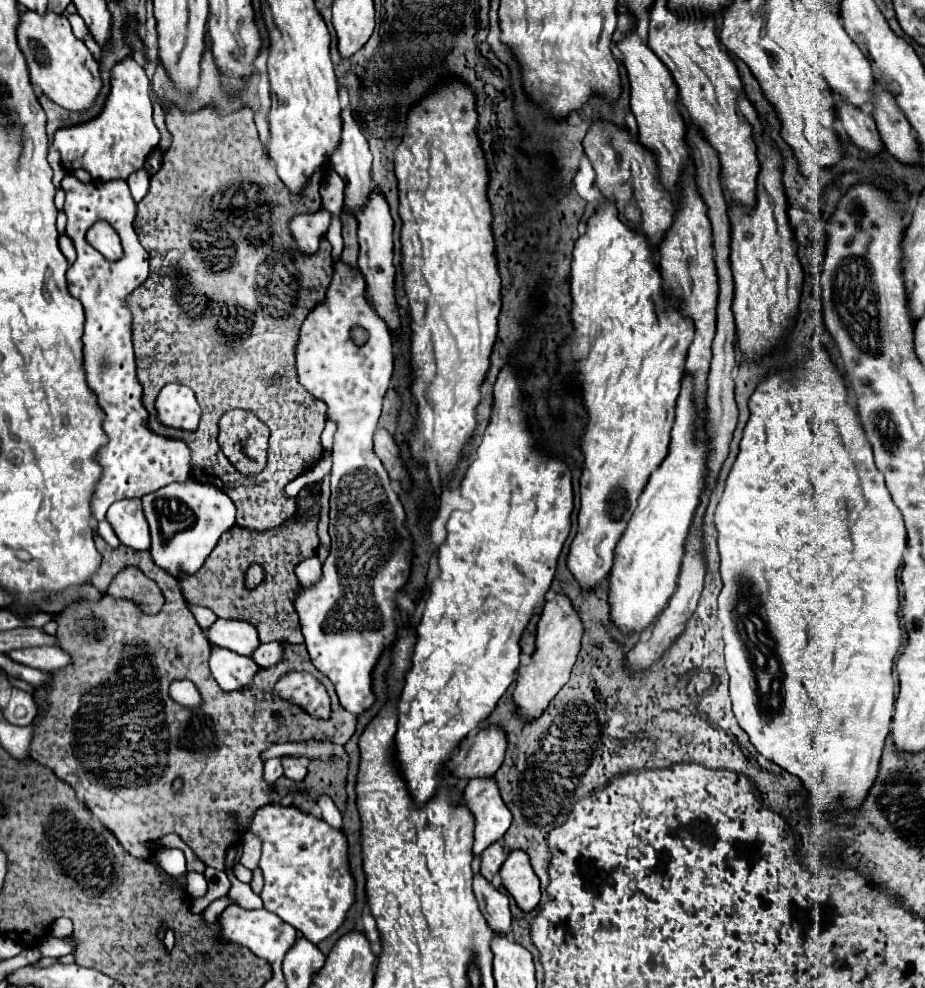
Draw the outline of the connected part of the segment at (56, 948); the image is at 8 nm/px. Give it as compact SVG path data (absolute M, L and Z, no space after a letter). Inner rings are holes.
M49 936L43 939L38 946L42 957L62 957L72 952L72 947L62 939Z

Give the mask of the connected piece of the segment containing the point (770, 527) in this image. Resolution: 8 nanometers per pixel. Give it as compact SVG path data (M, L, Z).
M813 350L803 366L795 372L773 374L761 382L749 400L749 422L743 430L739 456L729 472L723 498L715 512L715 524L719 532L721 552L721 578L723 590L719 594L719 620L723 624L725 640L725 662L731 676L729 696L733 702L733 714L739 726L749 736L751 744L771 762L797 776L809 790L809 808L813 824L827 818L835 818L843 812L855 816L867 790L873 786L879 774L879 758L889 734L893 704L895 704L895 682L893 682L893 658L901 646L901 622L899 622L899 590L897 590L897 568L903 562L907 548L907 534L901 512L893 504L885 486L883 474L879 474L871 444L857 422L857 414L847 404L847 388L841 374L833 366L827 352Z

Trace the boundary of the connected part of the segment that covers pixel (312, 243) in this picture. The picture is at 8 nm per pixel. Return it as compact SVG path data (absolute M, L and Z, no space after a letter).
M319 210L315 214L294 216L291 219L291 236L299 244L303 254L315 254L319 250L319 238L325 236L331 222L331 214L327 210Z

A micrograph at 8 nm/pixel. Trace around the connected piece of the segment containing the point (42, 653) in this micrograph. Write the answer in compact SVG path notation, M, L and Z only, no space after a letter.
M37 646L37 648L27 648L27 650L11 650L7 652L7 656L13 662L27 664L43 672L65 668L71 662L71 658L63 650L59 650L59 646Z

